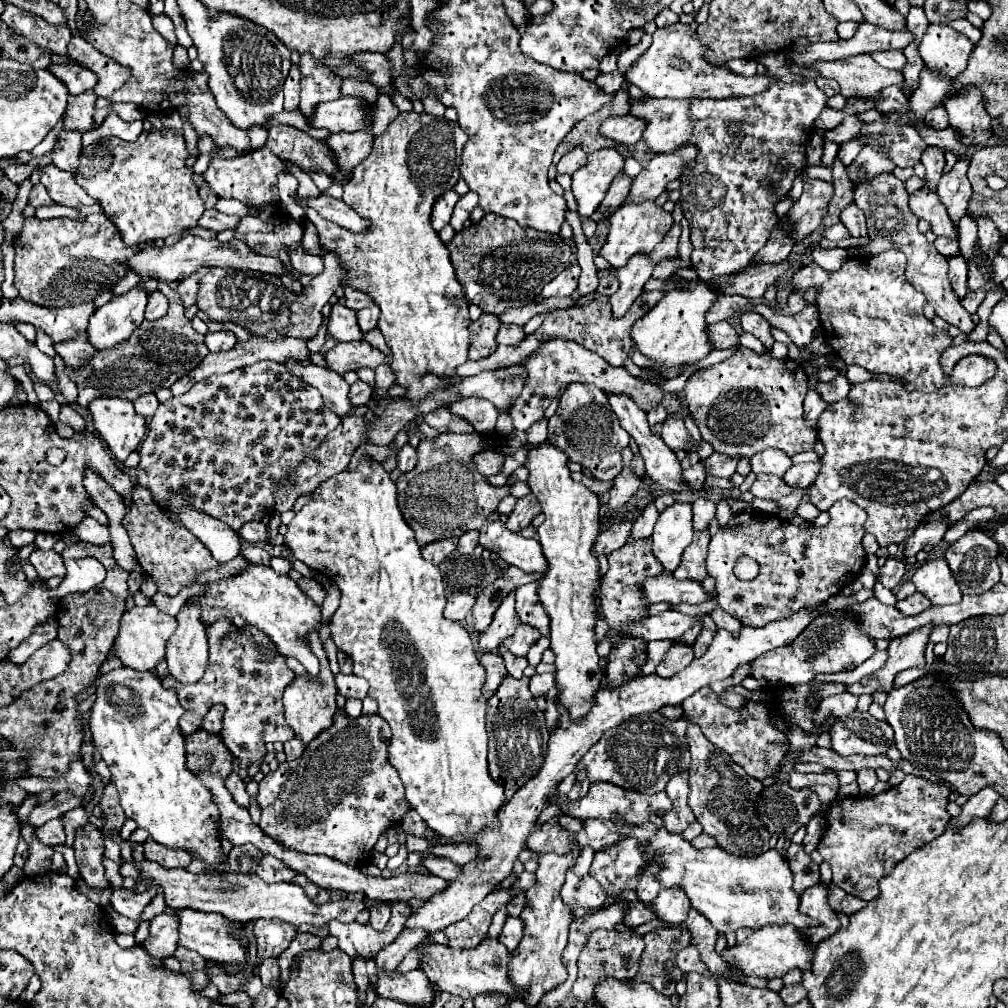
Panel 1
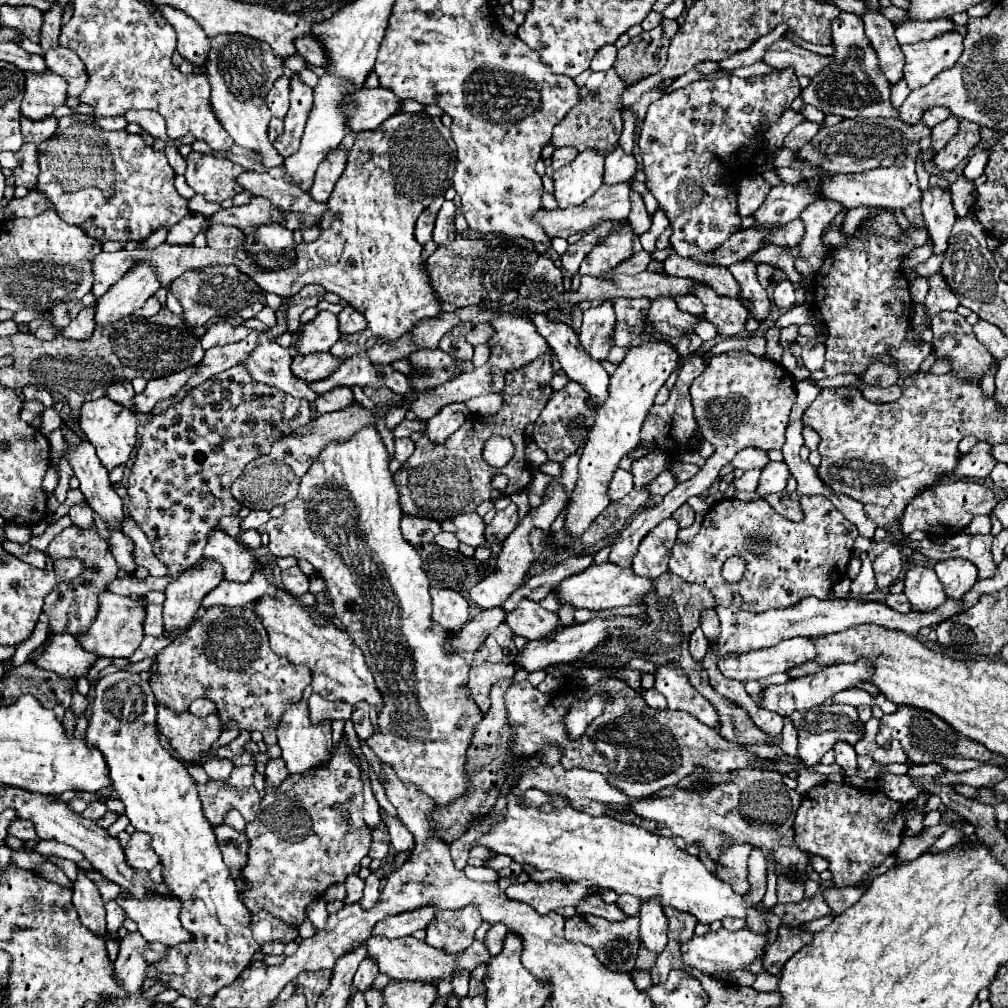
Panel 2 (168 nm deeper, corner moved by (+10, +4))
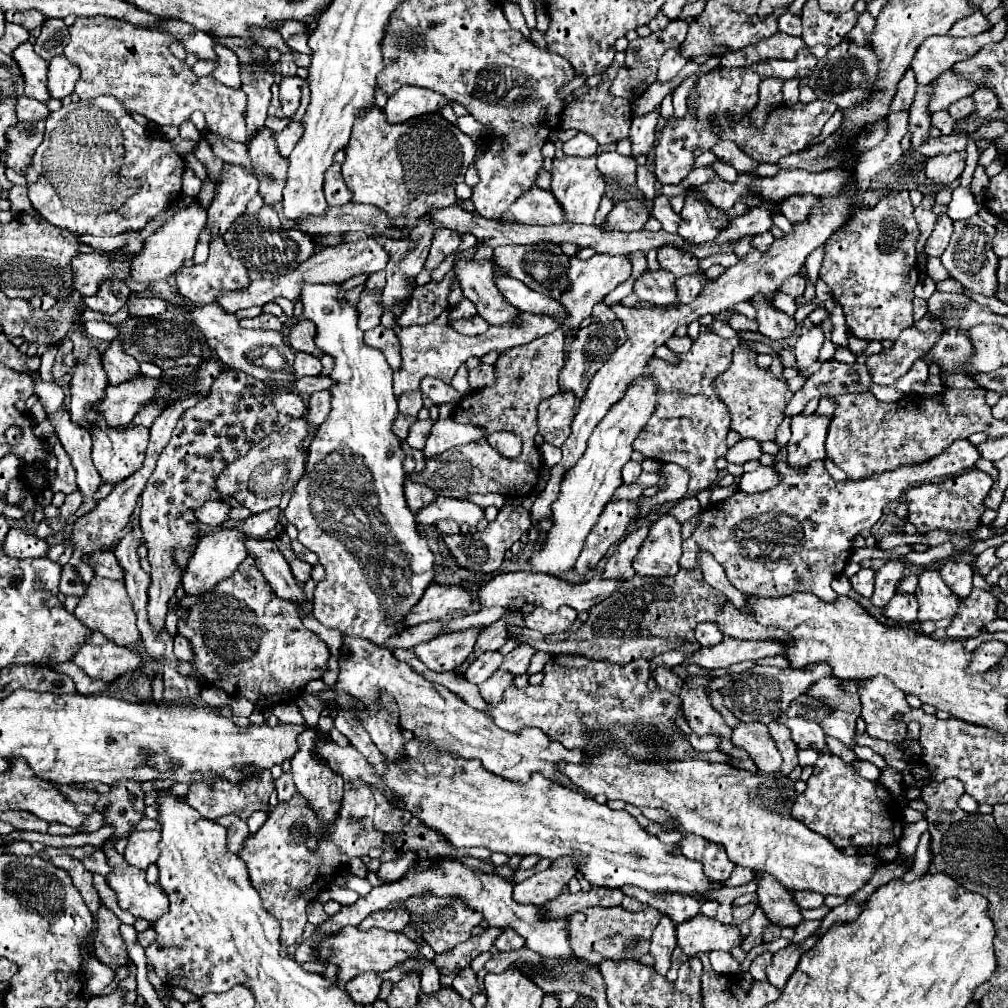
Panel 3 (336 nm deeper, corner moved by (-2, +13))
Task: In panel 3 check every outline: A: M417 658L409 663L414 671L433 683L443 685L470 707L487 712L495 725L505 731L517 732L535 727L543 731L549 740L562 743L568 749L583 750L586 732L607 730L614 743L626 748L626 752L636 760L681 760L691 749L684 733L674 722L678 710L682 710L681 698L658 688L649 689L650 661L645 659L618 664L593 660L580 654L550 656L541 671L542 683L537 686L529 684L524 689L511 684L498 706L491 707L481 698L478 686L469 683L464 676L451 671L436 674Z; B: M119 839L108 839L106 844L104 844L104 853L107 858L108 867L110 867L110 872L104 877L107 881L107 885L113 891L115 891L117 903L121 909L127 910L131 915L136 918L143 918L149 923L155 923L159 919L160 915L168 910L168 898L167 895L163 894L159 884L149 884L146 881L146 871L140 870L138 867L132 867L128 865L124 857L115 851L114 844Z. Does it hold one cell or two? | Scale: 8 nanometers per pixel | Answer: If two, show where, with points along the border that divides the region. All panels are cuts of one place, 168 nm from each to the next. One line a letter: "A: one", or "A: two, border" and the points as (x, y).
A: one
B: one

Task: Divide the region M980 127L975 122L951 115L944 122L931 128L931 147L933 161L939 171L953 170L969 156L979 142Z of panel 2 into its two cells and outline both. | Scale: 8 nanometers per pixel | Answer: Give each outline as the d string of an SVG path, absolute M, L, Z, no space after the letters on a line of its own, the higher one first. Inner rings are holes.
M951 115L944 122L936 124L935 127L931 128L931 147L928 150L935 153L943 149L948 140L955 135L958 129L958 116Z
M958 117L958 129L946 146L933 157L934 164L939 171L953 170L960 162L969 156L979 142L981 135L980 127L975 122Z

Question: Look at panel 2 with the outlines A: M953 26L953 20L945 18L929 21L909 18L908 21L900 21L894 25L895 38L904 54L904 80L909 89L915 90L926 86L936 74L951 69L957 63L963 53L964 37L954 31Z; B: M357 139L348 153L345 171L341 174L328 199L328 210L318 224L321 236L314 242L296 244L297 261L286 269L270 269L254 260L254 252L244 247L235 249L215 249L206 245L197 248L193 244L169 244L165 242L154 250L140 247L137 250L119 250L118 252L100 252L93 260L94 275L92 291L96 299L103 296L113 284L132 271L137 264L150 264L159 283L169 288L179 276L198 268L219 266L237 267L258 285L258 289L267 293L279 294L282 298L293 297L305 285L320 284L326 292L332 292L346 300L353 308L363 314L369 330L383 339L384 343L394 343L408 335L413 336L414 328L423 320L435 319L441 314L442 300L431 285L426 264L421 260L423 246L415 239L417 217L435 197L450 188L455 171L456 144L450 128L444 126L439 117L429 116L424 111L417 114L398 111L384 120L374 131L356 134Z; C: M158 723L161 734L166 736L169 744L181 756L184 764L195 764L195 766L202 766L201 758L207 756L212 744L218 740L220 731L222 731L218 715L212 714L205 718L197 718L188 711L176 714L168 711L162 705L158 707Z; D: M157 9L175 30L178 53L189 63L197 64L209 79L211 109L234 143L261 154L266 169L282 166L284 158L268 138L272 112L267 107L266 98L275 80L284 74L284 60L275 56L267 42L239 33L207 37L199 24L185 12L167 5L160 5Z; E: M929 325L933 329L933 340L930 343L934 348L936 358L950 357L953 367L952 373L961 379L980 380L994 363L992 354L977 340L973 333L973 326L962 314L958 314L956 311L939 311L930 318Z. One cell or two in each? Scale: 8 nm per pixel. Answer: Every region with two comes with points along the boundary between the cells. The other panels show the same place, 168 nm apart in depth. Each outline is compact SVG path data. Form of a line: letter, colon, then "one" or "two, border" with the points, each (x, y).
A: two, border (953, 31), (945, 31), (929, 39), (900, 45)
B: one
C: one
D: two, border (208, 37), (207, 54), (201, 67)
E: one

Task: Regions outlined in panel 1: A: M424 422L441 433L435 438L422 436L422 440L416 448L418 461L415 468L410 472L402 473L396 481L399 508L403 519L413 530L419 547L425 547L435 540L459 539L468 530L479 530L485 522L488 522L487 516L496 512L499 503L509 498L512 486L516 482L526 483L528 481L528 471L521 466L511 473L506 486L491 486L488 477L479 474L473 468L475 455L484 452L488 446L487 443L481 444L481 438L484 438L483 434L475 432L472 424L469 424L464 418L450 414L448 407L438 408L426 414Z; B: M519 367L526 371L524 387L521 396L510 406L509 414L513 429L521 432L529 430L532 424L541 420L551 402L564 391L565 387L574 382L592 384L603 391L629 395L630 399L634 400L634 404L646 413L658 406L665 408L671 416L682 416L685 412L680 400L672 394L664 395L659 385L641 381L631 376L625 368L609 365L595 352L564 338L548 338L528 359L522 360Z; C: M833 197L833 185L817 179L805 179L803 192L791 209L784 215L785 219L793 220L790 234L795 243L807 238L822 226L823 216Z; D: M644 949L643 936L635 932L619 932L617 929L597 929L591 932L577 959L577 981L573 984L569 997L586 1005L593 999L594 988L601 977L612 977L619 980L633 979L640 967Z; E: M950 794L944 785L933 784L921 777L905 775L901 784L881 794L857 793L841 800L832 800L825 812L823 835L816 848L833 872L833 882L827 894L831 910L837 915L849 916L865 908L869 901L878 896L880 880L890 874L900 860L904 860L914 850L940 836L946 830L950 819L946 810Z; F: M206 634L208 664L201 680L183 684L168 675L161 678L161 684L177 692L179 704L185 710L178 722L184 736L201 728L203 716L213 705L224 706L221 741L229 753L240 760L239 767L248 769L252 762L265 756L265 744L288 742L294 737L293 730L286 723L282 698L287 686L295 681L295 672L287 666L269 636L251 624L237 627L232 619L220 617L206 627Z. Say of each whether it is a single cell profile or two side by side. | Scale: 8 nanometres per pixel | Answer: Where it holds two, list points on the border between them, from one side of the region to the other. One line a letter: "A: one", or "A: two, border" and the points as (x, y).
A: two, border (474, 431), (457, 433), (441, 433)
B: one
C: one
D: one
E: two, border (831, 883), (848, 894), (868, 902)
F: one

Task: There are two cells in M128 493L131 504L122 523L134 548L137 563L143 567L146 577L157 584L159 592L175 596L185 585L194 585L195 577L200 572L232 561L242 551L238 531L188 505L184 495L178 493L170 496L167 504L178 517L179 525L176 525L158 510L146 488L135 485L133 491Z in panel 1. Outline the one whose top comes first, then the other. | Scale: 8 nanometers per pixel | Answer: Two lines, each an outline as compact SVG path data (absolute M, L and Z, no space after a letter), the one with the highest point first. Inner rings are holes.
M135 485L133 491L128 493L131 504L122 523L134 548L137 563L143 567L146 577L157 584L159 592L175 596L185 585L194 585L195 577L200 572L218 567L219 563L201 540L184 526L172 524L158 510L146 488Z
M180 493L170 496L167 506L178 517L179 526L184 526L201 540L217 563L229 562L239 556L242 546L238 531L217 518L207 516L207 513L197 511Z

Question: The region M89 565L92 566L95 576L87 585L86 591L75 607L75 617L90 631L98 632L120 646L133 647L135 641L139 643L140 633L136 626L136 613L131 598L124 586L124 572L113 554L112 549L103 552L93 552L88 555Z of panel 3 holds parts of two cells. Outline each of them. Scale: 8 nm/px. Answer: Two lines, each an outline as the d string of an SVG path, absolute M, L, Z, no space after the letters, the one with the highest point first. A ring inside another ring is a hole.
M112 549L103 552L93 552L88 555L88 561L89 565L94 569L95 576L115 581L124 580L123 569L119 566L119 562Z
M94 576L87 585L84 594L80 597L73 614L79 619L79 622L89 627L90 631L102 634L112 643L133 647L135 645L131 643L135 643L135 641L139 643L140 641L141 635L136 626L136 613L126 586L124 586L124 580L115 581Z

